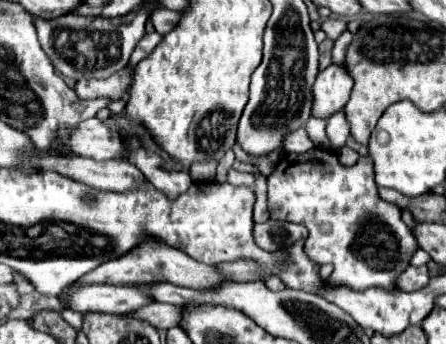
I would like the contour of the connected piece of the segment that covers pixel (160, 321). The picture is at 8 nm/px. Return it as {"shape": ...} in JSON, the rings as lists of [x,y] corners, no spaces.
{"shape":[[[154,302],[154,304],[148,304],[146,308],[138,310],[134,316],[142,318],[142,320],[148,320],[154,328],[172,328],[172,326],[178,326],[180,320],[184,318],[184,306],[174,306],[174,304],[160,304],[160,302]]]}

